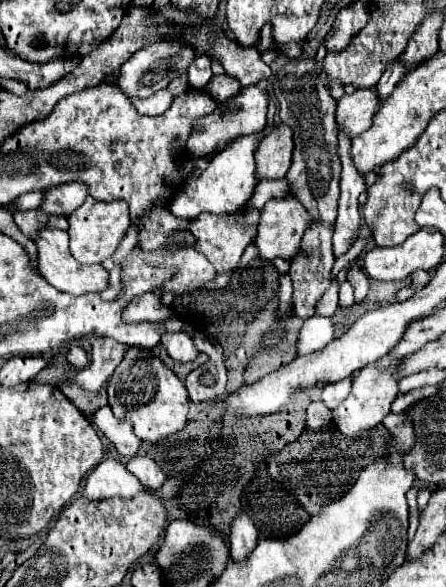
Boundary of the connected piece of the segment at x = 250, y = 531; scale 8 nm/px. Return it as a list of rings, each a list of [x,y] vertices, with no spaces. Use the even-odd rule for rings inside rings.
[[[240,515],[232,521],[232,533],[230,533],[230,553],[234,563],[246,563],[250,553],[254,551],[258,543],[258,529],[250,521],[248,515]]]

